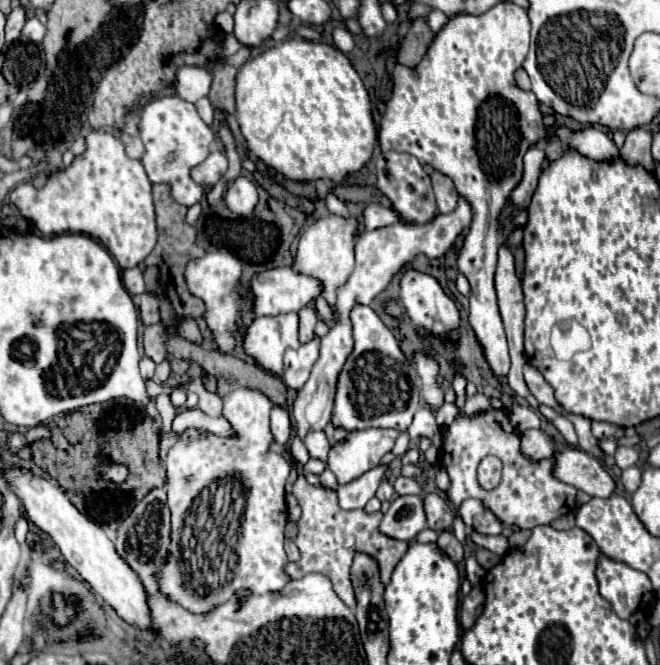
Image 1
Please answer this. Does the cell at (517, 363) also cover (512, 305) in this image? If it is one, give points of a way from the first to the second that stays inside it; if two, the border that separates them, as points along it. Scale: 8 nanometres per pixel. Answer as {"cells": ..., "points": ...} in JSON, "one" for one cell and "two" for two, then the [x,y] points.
{"cells":"one","points":[[516,349]]}

